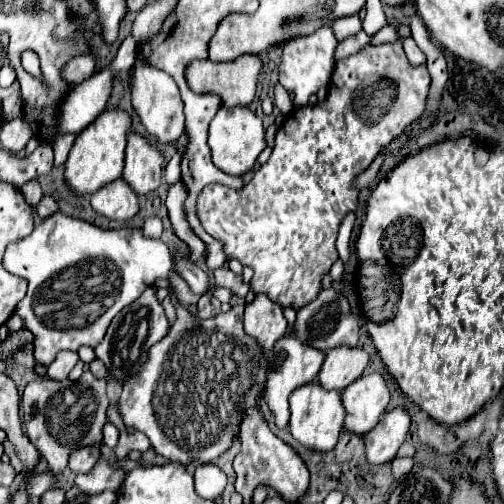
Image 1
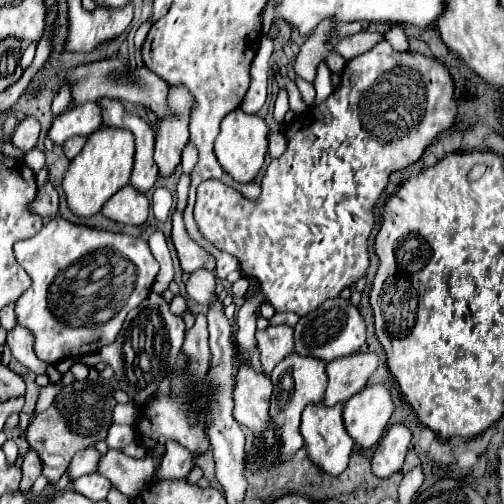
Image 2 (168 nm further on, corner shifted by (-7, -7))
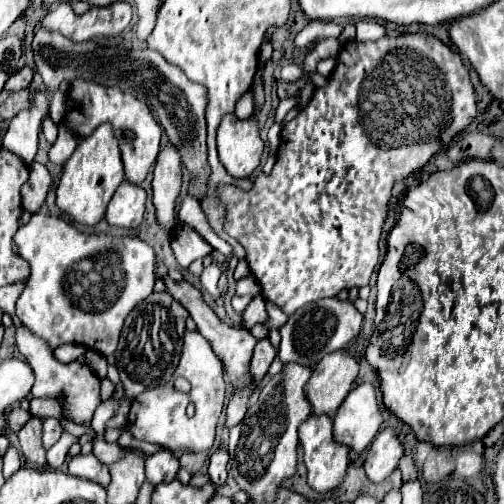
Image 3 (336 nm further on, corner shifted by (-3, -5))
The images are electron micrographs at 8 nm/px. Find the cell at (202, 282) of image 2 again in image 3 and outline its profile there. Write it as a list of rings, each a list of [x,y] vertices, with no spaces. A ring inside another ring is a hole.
[[[212,262],[210,266],[206,266],[204,272],[202,272],[202,288],[206,292],[210,292],[212,298],[220,296],[220,290],[218,290],[218,278],[220,276],[222,276],[222,270],[220,270],[220,266],[216,262]]]

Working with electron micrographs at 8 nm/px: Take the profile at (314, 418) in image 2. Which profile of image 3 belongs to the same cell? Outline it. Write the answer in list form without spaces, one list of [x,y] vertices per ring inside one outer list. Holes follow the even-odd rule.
[[[310,416],[306,422],[300,424],[300,444],[304,450],[304,464],[308,468],[308,484],[316,492],[330,492],[338,488],[346,476],[346,468],[350,464],[348,460],[348,448],[342,444],[336,444],[332,438],[332,420],[328,416]]]

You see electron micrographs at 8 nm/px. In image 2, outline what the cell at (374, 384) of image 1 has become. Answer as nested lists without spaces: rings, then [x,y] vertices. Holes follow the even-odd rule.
[[[384,384],[366,386],[344,402],[344,426],[358,448],[372,448],[384,434],[394,412],[392,394]]]

